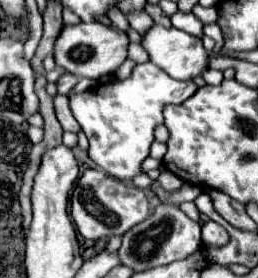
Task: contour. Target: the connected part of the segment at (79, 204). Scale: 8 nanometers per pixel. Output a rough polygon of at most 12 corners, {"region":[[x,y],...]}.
{"region":[[85,170],[71,196],[83,238],[125,234],[149,214],[141,188]]}

